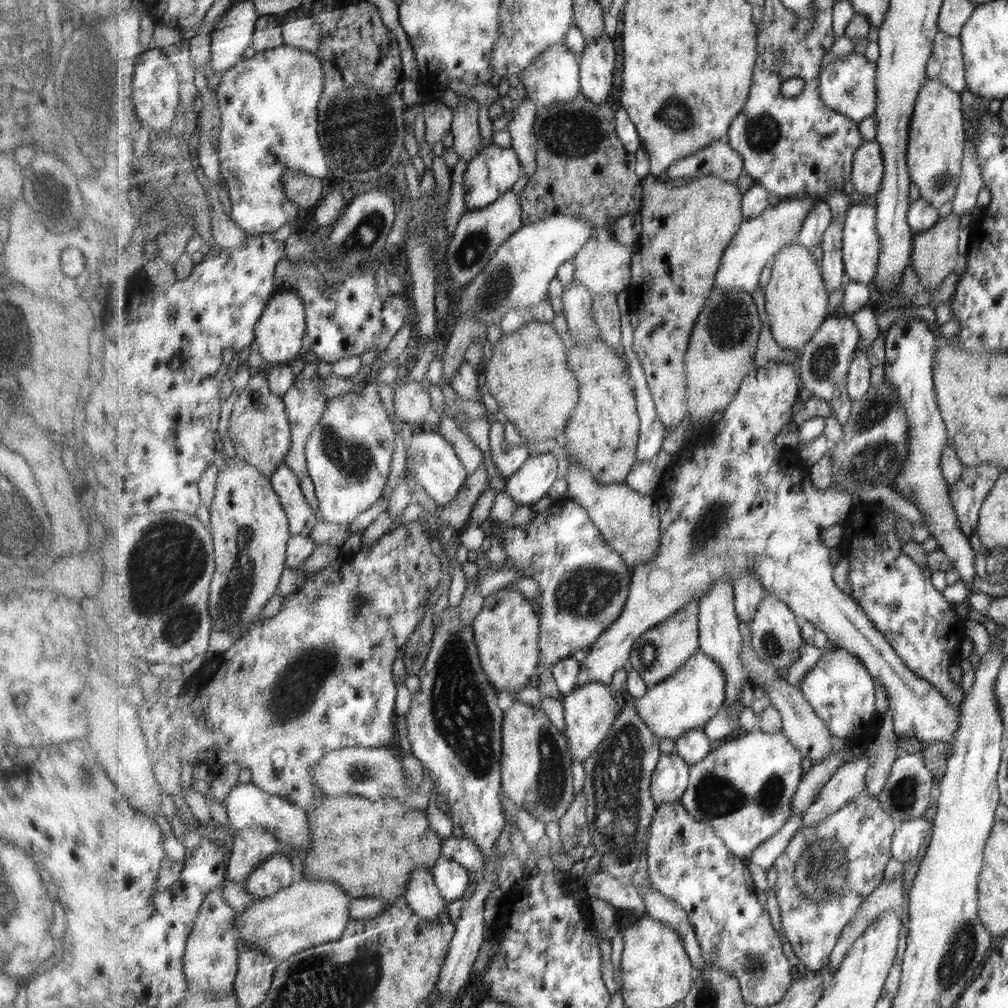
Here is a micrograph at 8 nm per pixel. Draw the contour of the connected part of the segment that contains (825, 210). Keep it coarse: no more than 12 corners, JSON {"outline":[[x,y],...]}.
{"outline":[[821,199],[807,216],[798,242],[813,252],[833,219]]}

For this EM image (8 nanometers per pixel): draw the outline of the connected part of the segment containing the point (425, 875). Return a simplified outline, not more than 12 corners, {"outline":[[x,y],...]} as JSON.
{"outline":[[431,868],[407,882],[405,899],[425,921],[437,921],[448,906]]}

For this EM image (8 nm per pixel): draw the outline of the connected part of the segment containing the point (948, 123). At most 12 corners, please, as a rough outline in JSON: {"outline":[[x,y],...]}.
{"outline":[[928,79],[907,155],[920,197],[955,199],[968,134],[960,94]]}

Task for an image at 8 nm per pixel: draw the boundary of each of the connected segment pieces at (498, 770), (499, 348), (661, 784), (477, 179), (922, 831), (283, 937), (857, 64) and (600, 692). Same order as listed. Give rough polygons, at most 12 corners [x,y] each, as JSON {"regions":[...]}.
{"regions":[[[447,607],[406,713],[413,754],[483,856],[507,816],[502,722]],[[530,320],[489,348],[485,385],[531,443],[579,407],[568,350]],[[663,753],[652,774],[655,802],[679,802],[690,785],[690,765]],[[491,144],[464,174],[469,210],[483,209],[523,176],[517,152]],[[934,821],[899,822],[892,856],[910,864],[932,838]],[[306,878],[235,918],[279,965],[341,940],[353,898]],[[853,50],[821,71],[827,106],[860,123],[875,114],[878,62]],[[607,684],[561,700],[573,760],[584,762],[621,713]]]}

